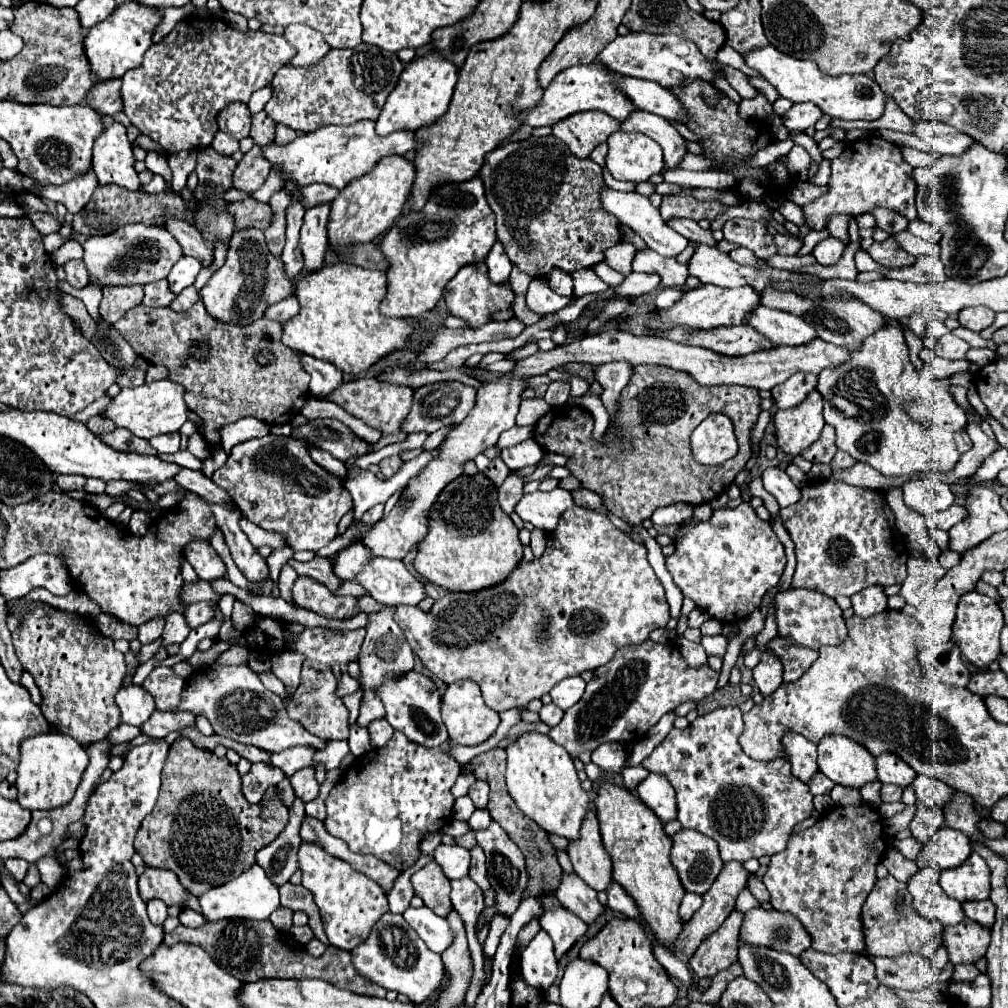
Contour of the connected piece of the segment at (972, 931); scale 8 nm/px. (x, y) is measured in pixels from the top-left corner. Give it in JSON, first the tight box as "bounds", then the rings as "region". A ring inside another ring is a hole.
{"bounds":[943,919,989,965],"region":[[[963,919],[959,925],[945,927],[943,945],[949,953],[949,963],[975,965],[977,959],[985,957],[985,949],[989,947],[989,935],[989,929],[983,929],[969,919]]]}

